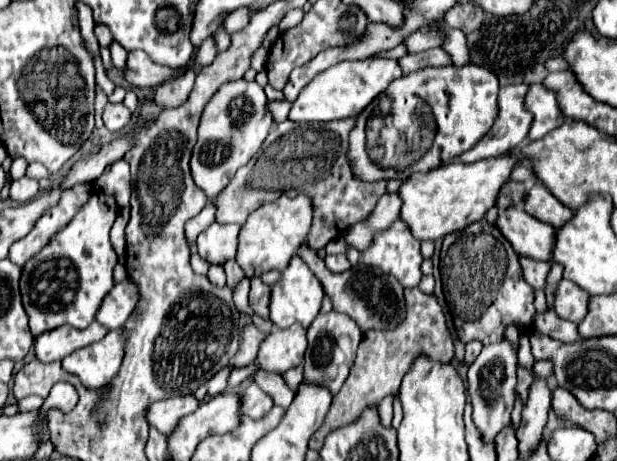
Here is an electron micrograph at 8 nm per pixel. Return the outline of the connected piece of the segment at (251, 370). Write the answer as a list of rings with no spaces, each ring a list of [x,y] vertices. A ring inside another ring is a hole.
[[[257,358],[249,364],[249,366],[243,366],[243,368],[235,368],[233,372],[231,372],[231,378],[229,378],[229,390],[233,390],[233,388],[237,388],[241,382],[245,382],[245,380],[249,380],[255,372],[259,370],[259,362],[257,362]]]

